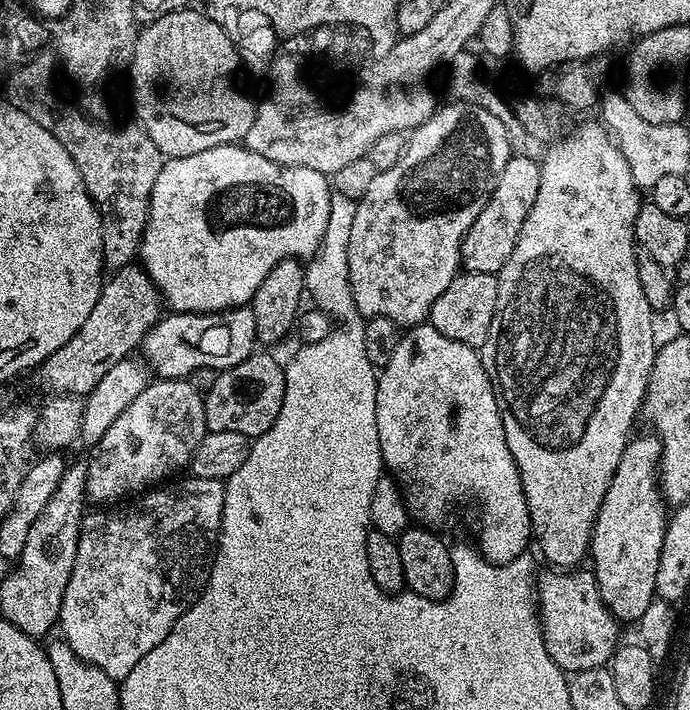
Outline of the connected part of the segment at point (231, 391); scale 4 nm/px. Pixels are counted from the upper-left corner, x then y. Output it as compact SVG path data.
M253 354L233 368L223 369L204 396L204 421L208 432L237 431L249 438L261 436L274 426L284 405L288 373L272 356Z

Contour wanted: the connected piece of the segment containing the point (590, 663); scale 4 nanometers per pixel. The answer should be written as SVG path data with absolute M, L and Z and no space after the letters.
M548 570L538 576L538 611L550 658L565 674L603 668L621 643L621 625L604 604L597 577L591 571Z

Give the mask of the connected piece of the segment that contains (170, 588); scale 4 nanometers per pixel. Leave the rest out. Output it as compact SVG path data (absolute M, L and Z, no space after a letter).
M189 475L187 479L181 484L174 485L173 488L157 487L155 490L145 491L137 499L141 500L133 508L124 508L121 512L112 512L116 510L97 511L100 513L96 516L96 536L90 537L89 540L87 537L81 543L76 555L76 565L72 571L70 582L66 586L66 594L60 607L58 628L59 631L64 631L63 643L68 644L70 650L74 650L74 654L78 654L78 658L82 658L88 664L93 664L95 668L102 670L110 679L117 682L123 682L130 674L130 670L134 670L134 666L138 666L140 659L146 654L150 654L150 650L154 650L154 646L158 646L158 642L162 642L166 638L166 634L178 622L180 615L200 599L200 593L208 584L208 574L212 570L216 545L220 539L225 481L194 475Z

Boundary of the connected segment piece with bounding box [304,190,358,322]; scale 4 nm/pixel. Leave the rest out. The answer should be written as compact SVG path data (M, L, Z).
M335 190L332 192L326 234L323 235L320 250L305 265L304 272L305 289L310 296L312 294L315 307L331 319L338 318L346 322L357 319L358 316L351 292L348 266L348 244L356 210L357 201L355 199L344 196Z

